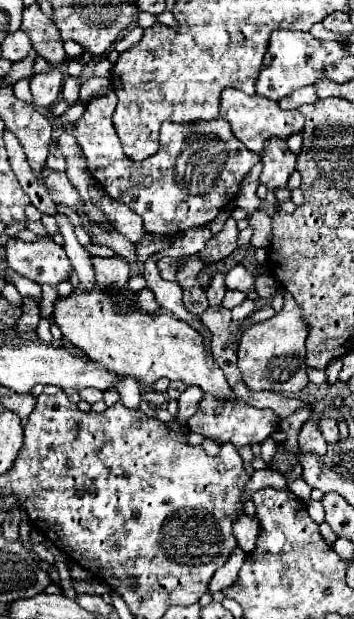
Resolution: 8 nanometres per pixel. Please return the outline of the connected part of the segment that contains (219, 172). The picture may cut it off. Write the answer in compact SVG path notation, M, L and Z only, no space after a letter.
M115 92L87 102L83 116L73 126L93 178L103 190L127 204L143 218L149 234L173 236L195 226L207 226L221 208L225 208L239 192L243 178L261 160L231 134L231 126L221 118L199 122L195 126L175 126L165 122L161 126L161 148L143 162L129 160L113 130L111 116L117 104Z

